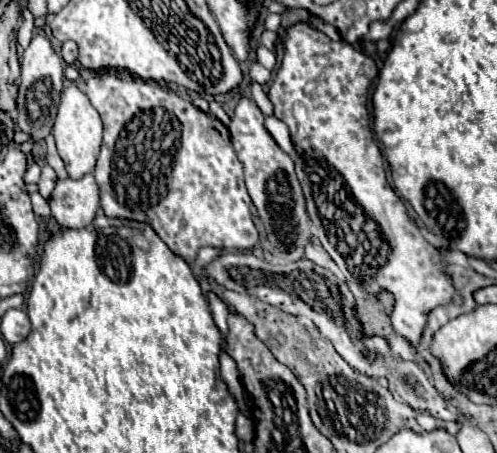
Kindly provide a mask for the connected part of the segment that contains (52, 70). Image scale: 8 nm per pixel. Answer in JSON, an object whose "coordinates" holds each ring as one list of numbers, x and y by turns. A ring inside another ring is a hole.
{"coordinates":[[37,33,37,35,33,35,29,47,23,51,19,99,17,99,17,109,19,109,17,127,27,131,35,143,43,141,53,127,61,89,63,89,63,59,53,49,51,41,45,35]]}

